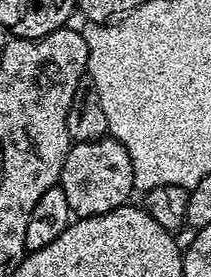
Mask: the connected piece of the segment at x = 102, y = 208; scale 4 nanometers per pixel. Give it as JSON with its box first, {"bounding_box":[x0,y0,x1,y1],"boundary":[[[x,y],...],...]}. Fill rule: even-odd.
{"bounding_box":[59,138,135,217],"boundary":[[[106,138],[103,140],[92,140],[91,142],[76,142],[70,147],[67,158],[63,162],[59,187],[63,194],[67,194],[67,206],[74,217],[102,216],[116,208],[122,208],[130,203],[129,195],[135,192],[133,187],[133,171],[131,170],[131,158],[127,150],[118,140]]]}

